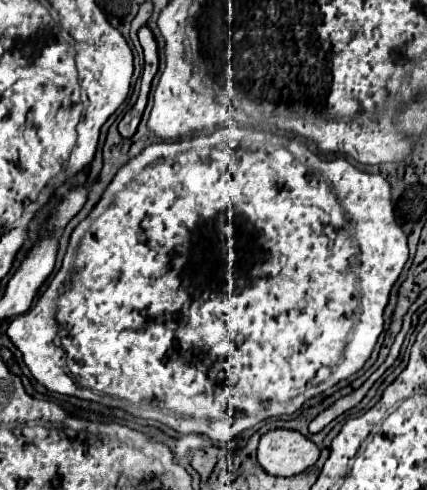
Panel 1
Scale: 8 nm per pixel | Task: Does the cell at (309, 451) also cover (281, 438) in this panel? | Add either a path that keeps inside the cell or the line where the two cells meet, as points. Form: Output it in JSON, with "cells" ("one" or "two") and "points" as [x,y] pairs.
{"cells":"one","points":[[294,455]]}

